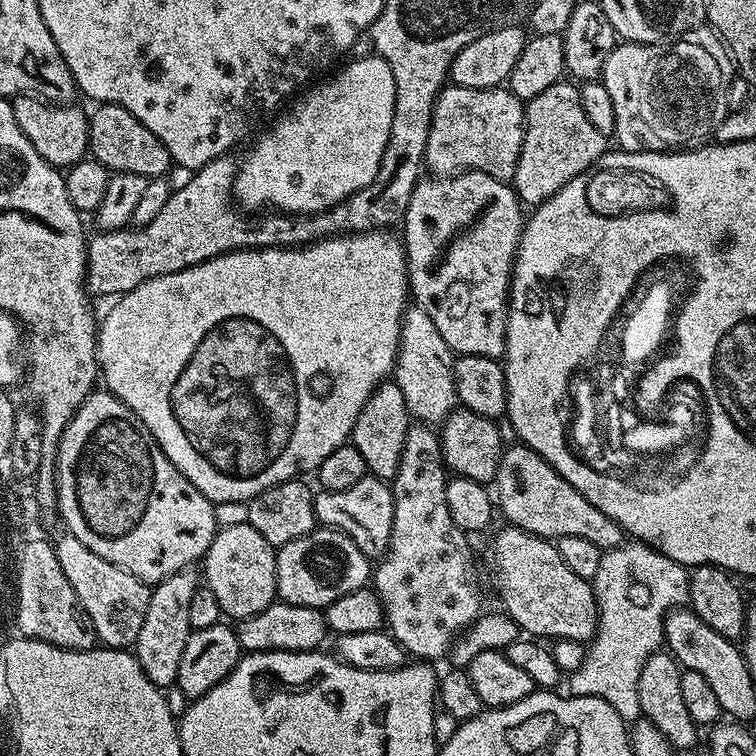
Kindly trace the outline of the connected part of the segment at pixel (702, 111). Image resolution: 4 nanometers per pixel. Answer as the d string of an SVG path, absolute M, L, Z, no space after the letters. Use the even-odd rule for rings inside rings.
M711 26L695 28L665 44L617 43L602 73L614 106L615 143L625 152L671 152L707 145L730 110L726 94L733 79L734 61Z

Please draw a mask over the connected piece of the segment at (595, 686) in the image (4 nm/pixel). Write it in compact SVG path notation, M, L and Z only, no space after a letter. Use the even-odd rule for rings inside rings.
M625 542L604 552L602 563L598 566L598 574L594 574L590 581L597 602L596 635L587 645L579 670L571 673L571 695L602 698L610 702L614 710L618 710L625 722L641 719L638 698L639 675L646 660L661 651L665 643L664 617L671 610L688 604L688 573L689 569L674 562L674 558L666 558L661 552L655 552L648 545L639 542Z

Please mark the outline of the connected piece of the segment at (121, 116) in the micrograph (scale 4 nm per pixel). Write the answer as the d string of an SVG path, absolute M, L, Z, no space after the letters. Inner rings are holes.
M100 104L97 109L88 122L88 147L95 160L102 162L109 173L129 172L145 178L169 175L168 168L173 167L170 150L166 150L166 146L162 146L162 142L130 114L130 110L117 104Z

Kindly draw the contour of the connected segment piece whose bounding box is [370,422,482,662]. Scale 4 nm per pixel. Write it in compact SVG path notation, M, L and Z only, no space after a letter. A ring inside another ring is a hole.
M419 422L409 423L406 443L402 446L402 462L398 464L398 474L390 481L392 497L394 498L392 534L387 552L384 553L382 559L377 563L381 564L377 568L375 565L374 571L371 573L370 584L382 602L384 624L387 631L404 647L404 651L409 657L415 658L420 662L436 662L439 656L442 656L442 658L447 657L449 655L449 648L455 643L460 633L470 627L482 615L482 608L480 608L480 584L476 581L476 564L472 561L472 548L468 545L470 536L469 533L458 530L458 526L454 526L454 518L450 518L450 510L446 507L446 486L449 479L450 473L444 467L444 455L442 454L442 446L440 445L437 429Z

